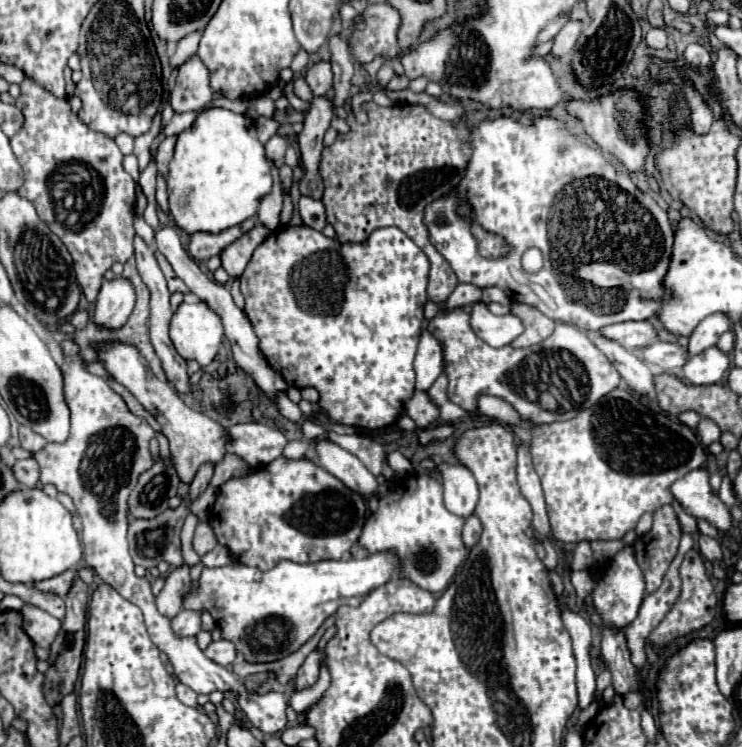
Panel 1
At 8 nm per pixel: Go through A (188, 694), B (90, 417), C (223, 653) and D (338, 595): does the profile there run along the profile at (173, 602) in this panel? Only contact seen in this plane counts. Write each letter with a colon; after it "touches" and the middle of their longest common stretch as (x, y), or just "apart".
A: apart
B: touches (159, 612)
C: apart
D: touches (182, 596)

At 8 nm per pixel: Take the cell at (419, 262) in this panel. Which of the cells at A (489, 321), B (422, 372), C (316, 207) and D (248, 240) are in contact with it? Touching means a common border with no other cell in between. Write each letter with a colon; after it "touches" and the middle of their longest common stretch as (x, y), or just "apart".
A: apart
B: touches (414, 359)
C: touches (311, 228)
D: touches (253, 252)

